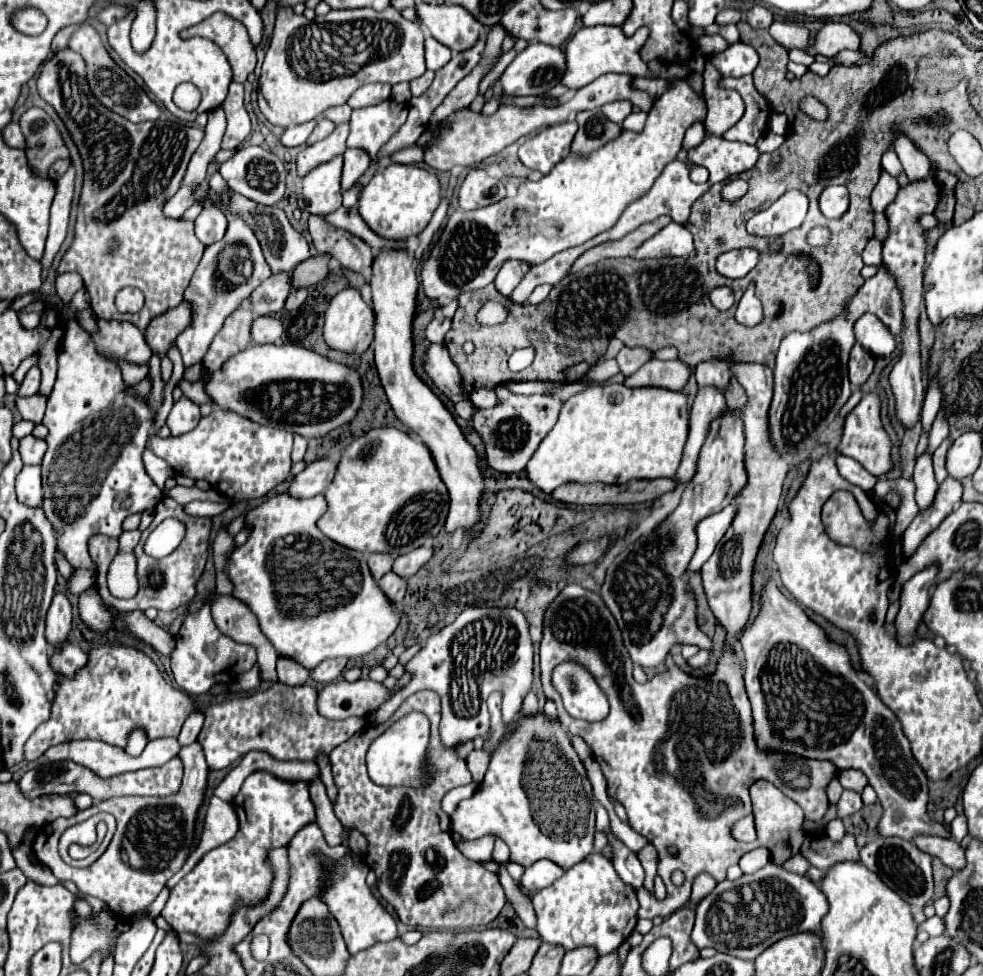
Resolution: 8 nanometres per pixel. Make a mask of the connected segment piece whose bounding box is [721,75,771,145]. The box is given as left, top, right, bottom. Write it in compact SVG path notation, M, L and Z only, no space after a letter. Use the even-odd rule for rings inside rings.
M745 75L745 77L725 77L721 81L721 85L727 87L727 89L739 91L743 101L745 101L745 105L747 105L745 115L741 117L741 121L735 123L729 131L725 131L725 139L727 141L741 141L741 143L755 145L757 139L767 131L767 117L771 113L765 95L761 95L753 87L751 75Z

